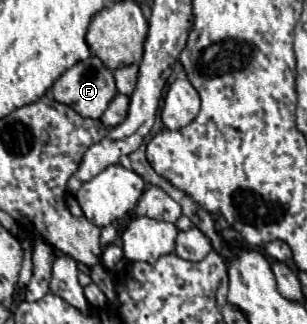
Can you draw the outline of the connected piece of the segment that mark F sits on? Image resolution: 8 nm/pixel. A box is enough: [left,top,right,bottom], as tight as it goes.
[52,55,116,119]

